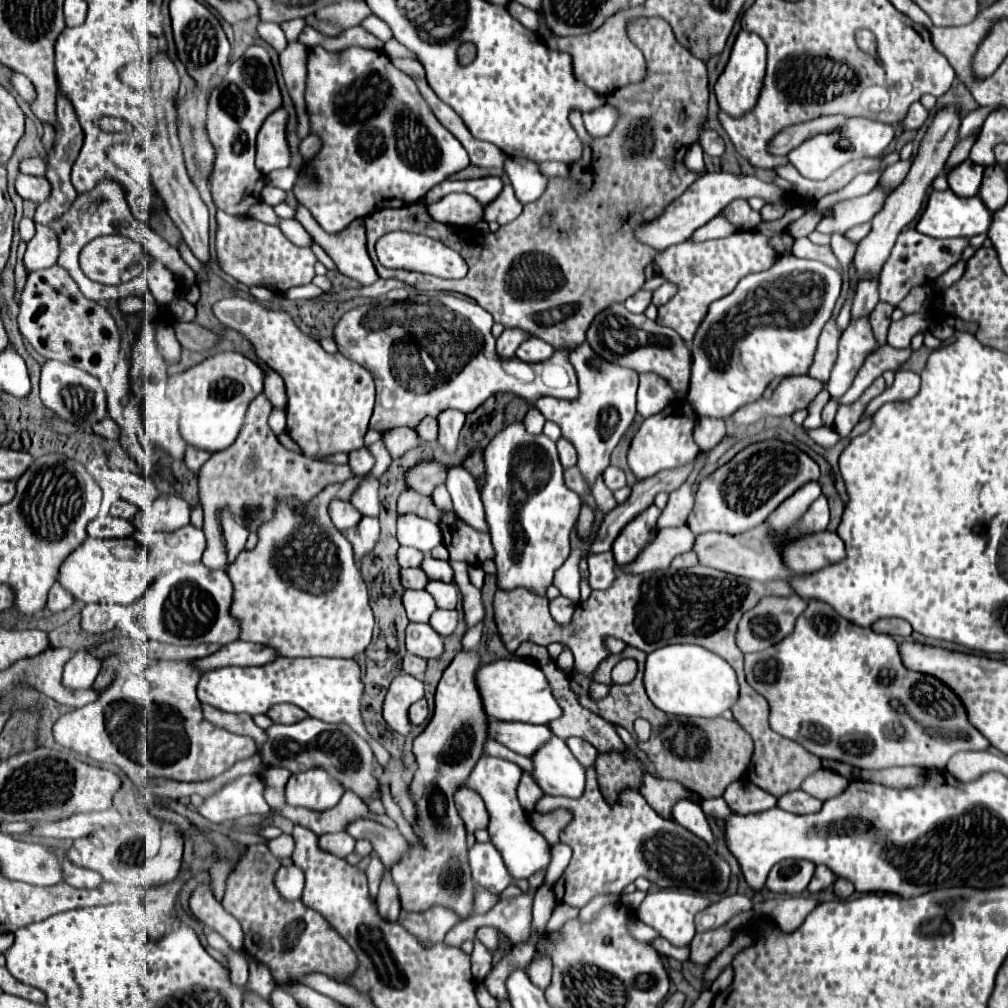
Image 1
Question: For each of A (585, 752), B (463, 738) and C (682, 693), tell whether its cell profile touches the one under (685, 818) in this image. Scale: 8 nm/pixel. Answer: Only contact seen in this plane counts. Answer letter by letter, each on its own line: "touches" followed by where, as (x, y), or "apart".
A: apart
B: apart
C: apart

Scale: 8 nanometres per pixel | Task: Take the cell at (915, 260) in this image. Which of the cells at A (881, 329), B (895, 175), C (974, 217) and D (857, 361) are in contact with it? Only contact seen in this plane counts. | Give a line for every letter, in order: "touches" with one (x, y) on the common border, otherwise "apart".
A: touches (887, 302)
B: apart
C: touches (939, 237)
D: apart

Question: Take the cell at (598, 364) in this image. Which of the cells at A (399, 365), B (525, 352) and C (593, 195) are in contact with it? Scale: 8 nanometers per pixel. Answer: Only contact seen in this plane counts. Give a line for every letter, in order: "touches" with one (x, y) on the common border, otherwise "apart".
A: touches (577, 385)
B: apart
C: touches (576, 346)

